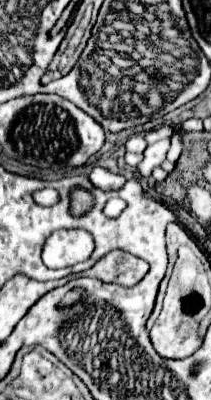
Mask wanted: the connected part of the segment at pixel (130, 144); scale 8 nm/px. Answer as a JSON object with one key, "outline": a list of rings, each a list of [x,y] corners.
{"outline":[[[142,134],[132,135],[125,143],[127,152],[143,153],[147,147],[147,142]]]}

